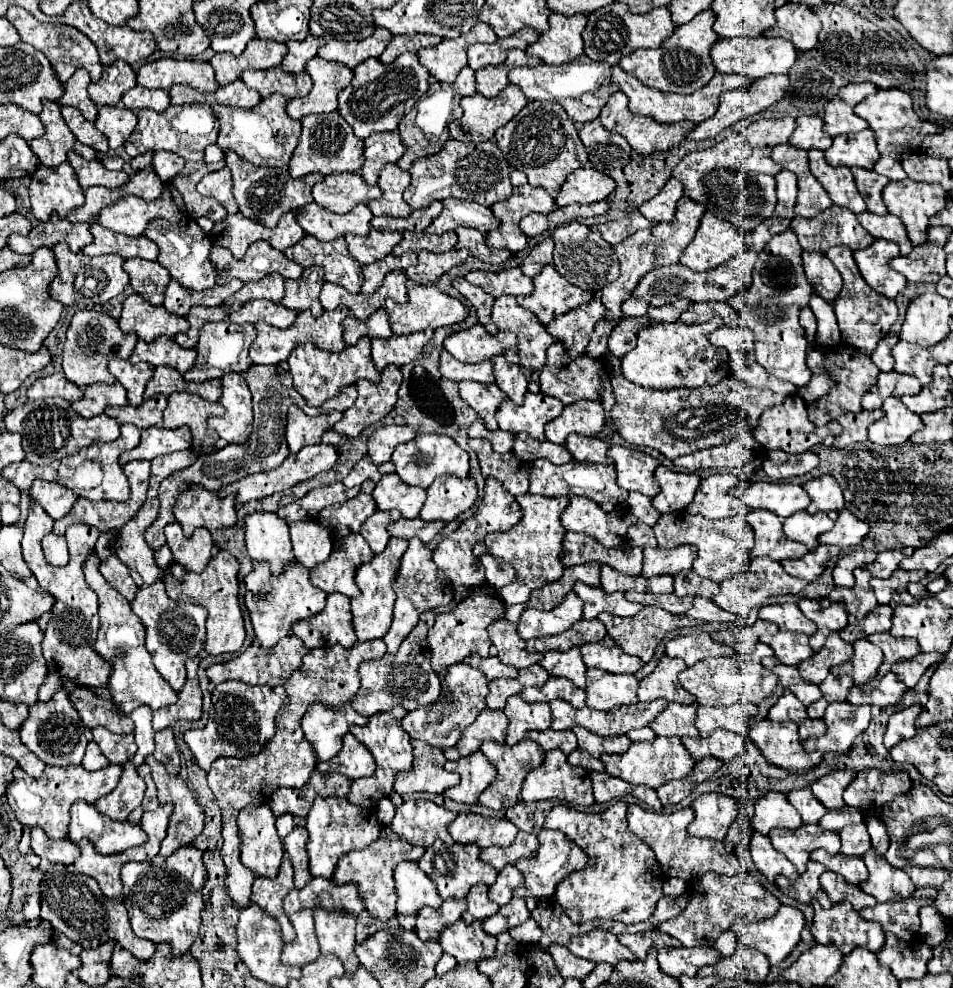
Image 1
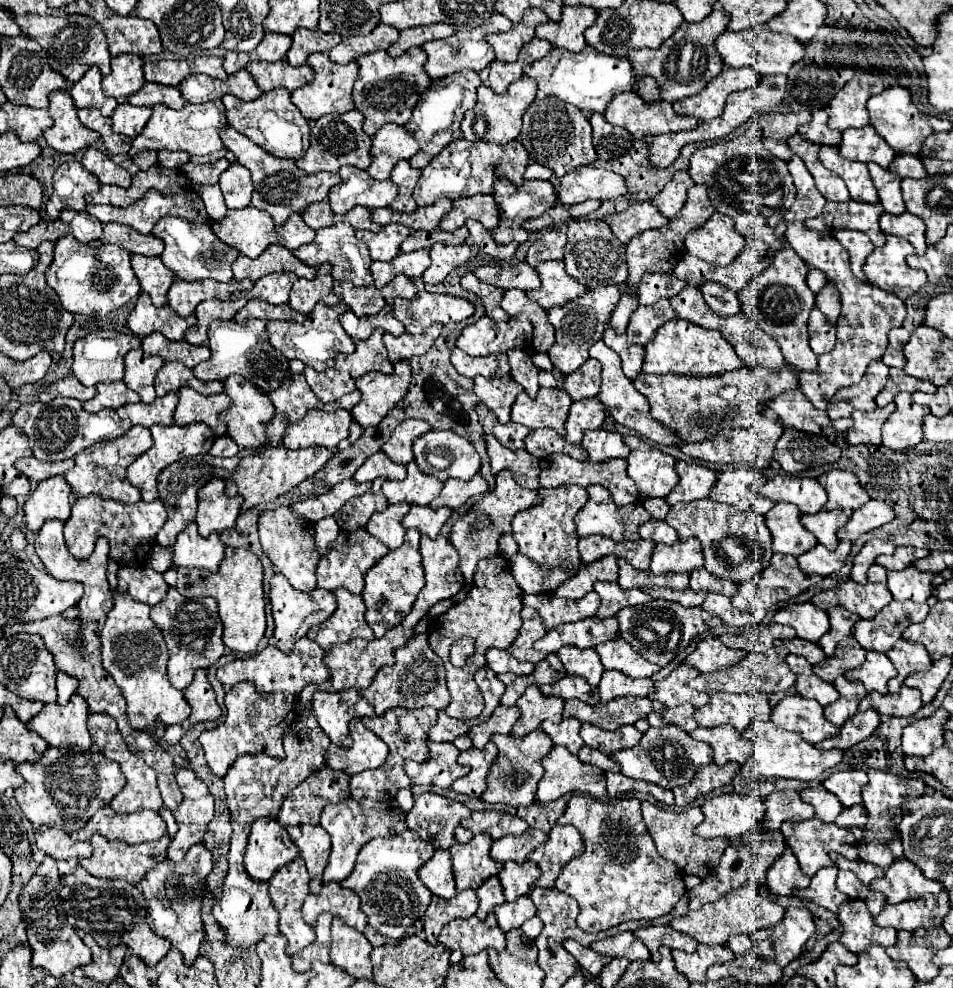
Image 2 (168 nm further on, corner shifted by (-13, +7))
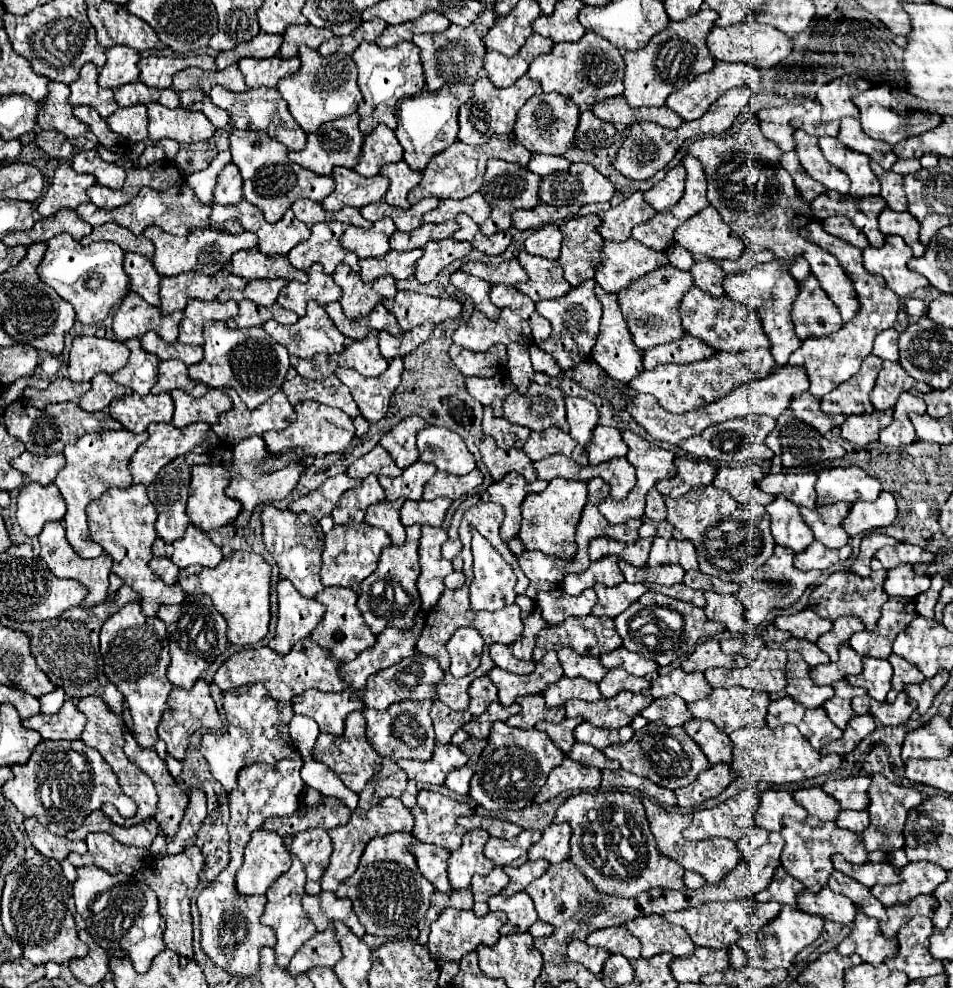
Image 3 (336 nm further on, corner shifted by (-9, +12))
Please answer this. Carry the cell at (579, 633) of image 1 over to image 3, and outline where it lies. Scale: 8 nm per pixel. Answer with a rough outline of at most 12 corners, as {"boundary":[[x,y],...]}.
{"boundary":[[567,618],[537,634],[533,662],[549,650],[603,656],[621,646],[611,618]]}

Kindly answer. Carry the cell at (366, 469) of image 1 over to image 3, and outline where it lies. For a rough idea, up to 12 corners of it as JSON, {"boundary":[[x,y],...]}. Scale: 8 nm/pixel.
{"boundary":[[375,446],[347,468],[351,478],[399,476],[383,446]]}

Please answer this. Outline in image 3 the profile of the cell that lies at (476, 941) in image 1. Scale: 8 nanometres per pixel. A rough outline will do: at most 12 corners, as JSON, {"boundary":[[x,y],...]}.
{"boundary":[[447,908],[427,948],[439,966],[493,946],[507,916]]}

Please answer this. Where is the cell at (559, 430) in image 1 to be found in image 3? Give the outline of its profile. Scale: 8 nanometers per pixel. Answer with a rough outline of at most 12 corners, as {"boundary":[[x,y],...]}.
{"boundary":[[565,398],[569,434],[583,446],[599,420],[595,404]]}

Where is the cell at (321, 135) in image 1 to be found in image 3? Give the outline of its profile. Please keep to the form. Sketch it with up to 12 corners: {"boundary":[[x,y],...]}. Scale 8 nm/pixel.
{"boundary":[[359,116],[323,124],[289,160],[329,176],[355,168]]}

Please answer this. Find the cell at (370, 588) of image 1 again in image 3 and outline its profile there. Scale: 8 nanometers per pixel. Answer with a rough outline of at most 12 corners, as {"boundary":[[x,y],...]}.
{"boundary":[[421,526],[387,546],[363,580],[359,610],[373,630],[413,628]]}

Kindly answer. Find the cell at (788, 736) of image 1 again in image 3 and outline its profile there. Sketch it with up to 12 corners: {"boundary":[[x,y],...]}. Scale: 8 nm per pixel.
{"boundary":[[795,726],[739,728],[731,768],[749,782],[833,772]]}

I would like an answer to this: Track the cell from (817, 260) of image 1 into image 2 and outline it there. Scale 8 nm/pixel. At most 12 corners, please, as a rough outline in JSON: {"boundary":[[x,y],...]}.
{"boundary":[[787,223],[789,245],[837,287],[833,351],[797,375],[825,409],[883,357],[907,311],[893,293],[865,287],[833,235]]}

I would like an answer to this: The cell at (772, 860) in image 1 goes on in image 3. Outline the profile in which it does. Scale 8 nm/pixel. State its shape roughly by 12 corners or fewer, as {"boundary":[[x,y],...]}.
{"boundary":[[777,868],[757,902],[797,904],[803,884]]}

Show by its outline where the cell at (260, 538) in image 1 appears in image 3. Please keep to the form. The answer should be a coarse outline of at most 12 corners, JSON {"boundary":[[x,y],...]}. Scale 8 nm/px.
{"boundary":[[263,508],[263,540],[305,598],[321,584],[315,516]]}

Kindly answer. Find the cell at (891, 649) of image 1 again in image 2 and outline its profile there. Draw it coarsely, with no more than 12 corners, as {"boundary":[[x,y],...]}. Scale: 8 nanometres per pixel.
{"boundary":[[899,639],[887,657],[897,669],[891,693],[909,673],[927,671],[931,659],[923,645]]}

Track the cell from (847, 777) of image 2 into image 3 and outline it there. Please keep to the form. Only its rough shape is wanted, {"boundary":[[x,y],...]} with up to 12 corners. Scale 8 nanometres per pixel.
{"boundary":[[871,778],[829,780],[823,790],[843,810],[867,810]]}

